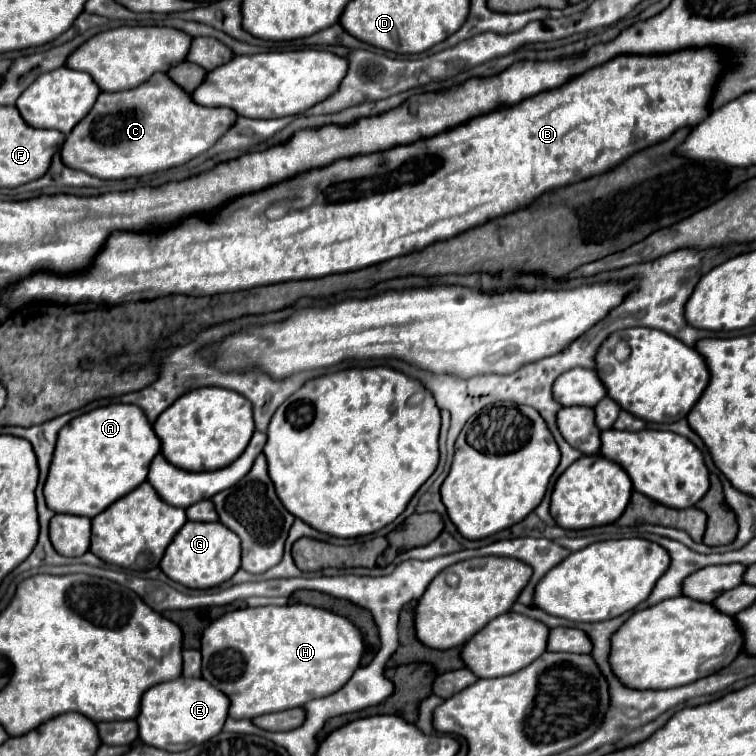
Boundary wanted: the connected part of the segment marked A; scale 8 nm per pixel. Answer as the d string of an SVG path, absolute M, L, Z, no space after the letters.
M109 404L77 416L59 432L55 456L43 488L47 506L53 512L93 518L147 480L149 464L159 450L161 442L139 406Z

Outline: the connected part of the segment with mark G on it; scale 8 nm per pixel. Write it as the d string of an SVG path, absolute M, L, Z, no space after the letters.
M187 522L181 532L167 546L165 556L161 560L161 570L175 582L187 588L215 588L229 580L241 566L241 546L239 536L231 532L221 522Z

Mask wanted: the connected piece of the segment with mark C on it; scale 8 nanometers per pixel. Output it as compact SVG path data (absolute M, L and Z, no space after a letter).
M157 72L147 80L147 84L141 84L133 90L123 92L103 92L99 100L95 102L95 108L71 130L67 136L61 160L75 170L87 172L97 178L107 180L121 180L121 178L139 178L145 174L169 170L175 166L181 166L195 156L207 152L211 146L215 146L217 140L221 140L237 122L237 112L231 108L207 108L193 102L191 94L185 92L181 86L177 86L165 72Z

